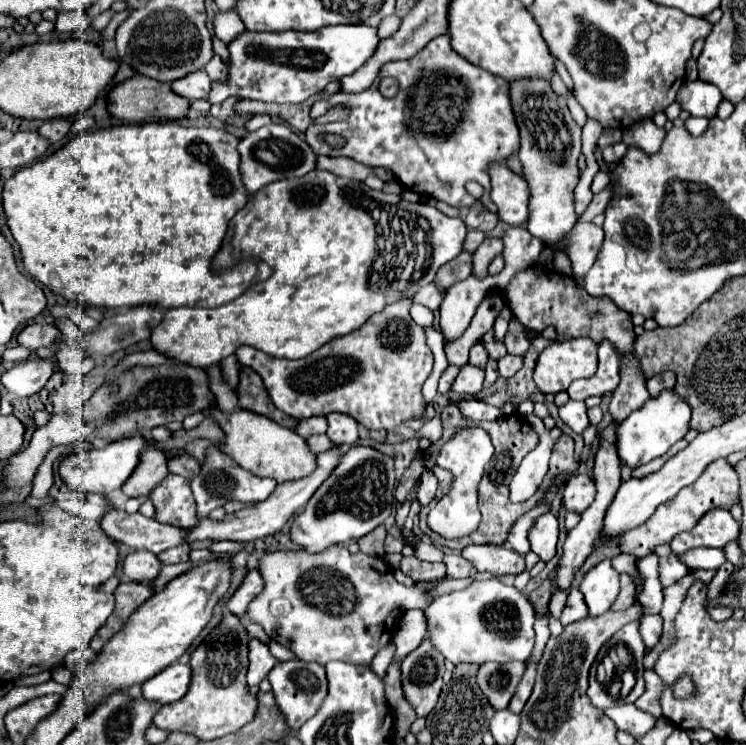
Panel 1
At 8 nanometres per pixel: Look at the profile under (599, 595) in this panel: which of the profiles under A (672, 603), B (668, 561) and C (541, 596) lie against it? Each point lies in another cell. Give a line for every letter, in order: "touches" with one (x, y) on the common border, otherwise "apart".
A: apart
B: apart
C: apart

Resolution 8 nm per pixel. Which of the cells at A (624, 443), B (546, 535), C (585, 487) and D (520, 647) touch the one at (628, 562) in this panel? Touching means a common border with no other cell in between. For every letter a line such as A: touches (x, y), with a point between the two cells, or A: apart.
A: apart
B: apart
C: apart
D: apart

